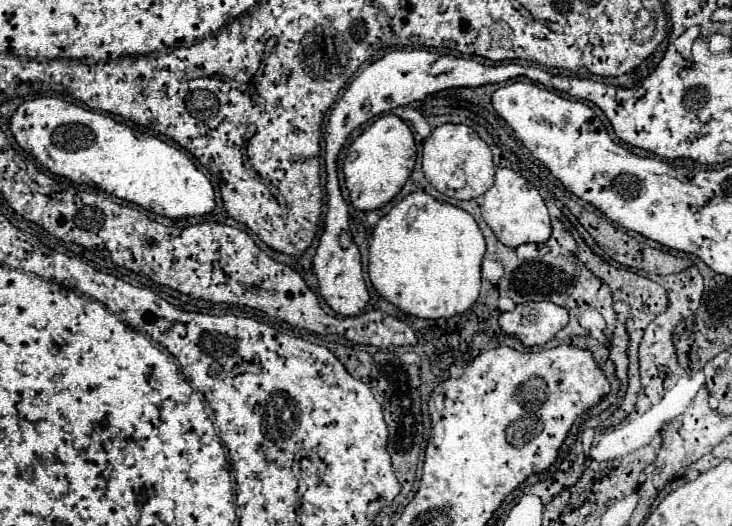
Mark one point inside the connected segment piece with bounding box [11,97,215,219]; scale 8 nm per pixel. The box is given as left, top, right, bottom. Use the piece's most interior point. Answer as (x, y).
(87, 147)

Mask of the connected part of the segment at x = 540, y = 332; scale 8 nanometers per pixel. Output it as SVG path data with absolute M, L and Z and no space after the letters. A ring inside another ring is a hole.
M549 301L521 303L511 313L499 315L499 327L507 335L517 337L525 347L545 345L567 325L567 321L567 311Z

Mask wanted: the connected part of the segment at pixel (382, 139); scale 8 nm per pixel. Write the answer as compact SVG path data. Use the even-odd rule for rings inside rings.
M385 114L369 125L351 145L345 157L343 175L349 199L355 209L372 211L389 203L405 185L416 163L416 144L411 129L397 115Z

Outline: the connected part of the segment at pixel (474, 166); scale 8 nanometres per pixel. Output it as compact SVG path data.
M445 123L437 127L423 143L423 175L443 195L453 199L475 199L483 195L495 177L493 153L489 145L467 125Z

